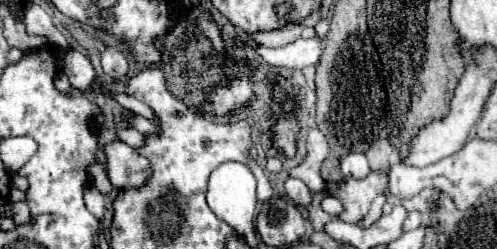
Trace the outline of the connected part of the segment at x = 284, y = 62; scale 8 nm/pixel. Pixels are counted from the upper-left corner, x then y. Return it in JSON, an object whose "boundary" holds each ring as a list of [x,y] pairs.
{"boundary":[[[297,39],[279,49],[266,49],[257,45],[254,50],[261,59],[260,65],[277,65],[287,69],[303,69],[307,65],[315,65],[323,51],[319,39]]]}

